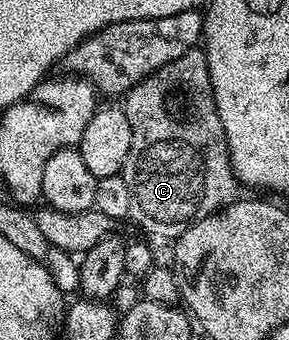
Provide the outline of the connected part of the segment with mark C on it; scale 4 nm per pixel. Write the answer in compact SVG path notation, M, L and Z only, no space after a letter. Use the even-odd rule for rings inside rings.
M196 48L185 52L185 56L177 56L177 60L138 82L127 91L121 108L125 116L129 116L129 128L133 128L133 144L129 144L129 156L121 171L125 184L129 184L129 218L145 233L174 240L197 224L197 220L205 220L240 197L241 183L233 172L225 128L221 128L221 116L217 116L217 104L213 100L206 50ZM167 94L184 94L191 111L184 118L170 114L167 111Z

